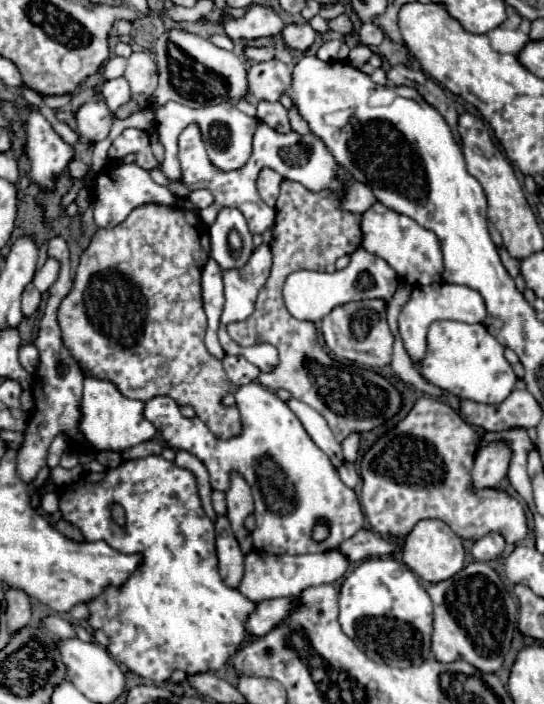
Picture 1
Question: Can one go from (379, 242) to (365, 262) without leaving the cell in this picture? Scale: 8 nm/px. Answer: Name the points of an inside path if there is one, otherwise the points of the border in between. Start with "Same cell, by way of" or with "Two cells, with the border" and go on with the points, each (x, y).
Two cells, with the border (361, 247), (364, 250), (370, 252), (370, 254), (375, 254), (376, 256), (383, 258), (398, 273), (398, 276), (401, 278), (401, 281)

